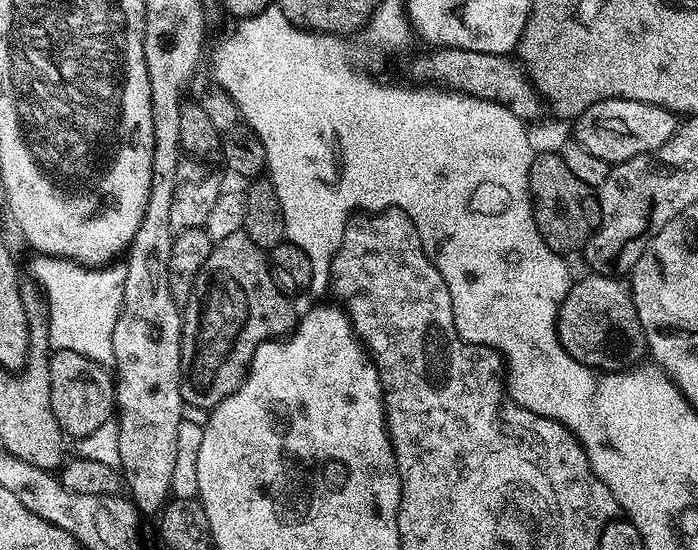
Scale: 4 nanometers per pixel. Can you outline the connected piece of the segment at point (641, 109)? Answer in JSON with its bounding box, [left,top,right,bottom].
[574,100,678,166]

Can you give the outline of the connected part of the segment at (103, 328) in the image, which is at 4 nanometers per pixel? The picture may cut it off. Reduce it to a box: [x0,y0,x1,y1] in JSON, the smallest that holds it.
[31,256,124,366]

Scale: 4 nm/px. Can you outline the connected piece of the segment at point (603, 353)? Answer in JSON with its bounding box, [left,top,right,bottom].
[556,275,646,370]

